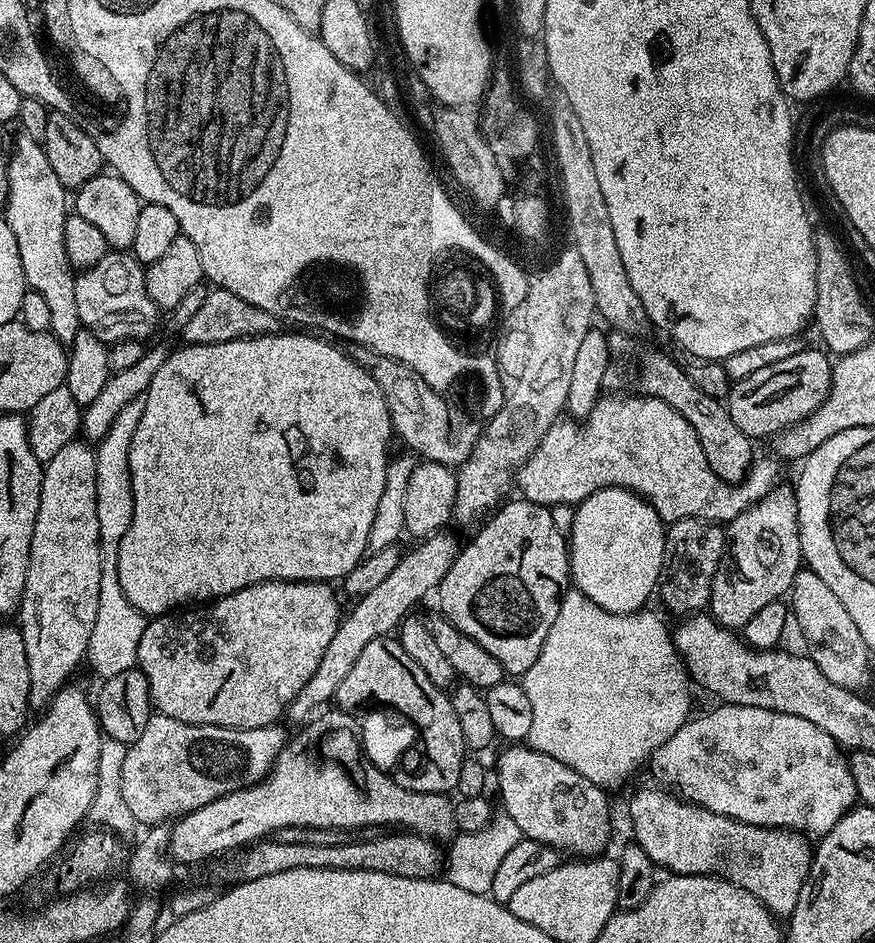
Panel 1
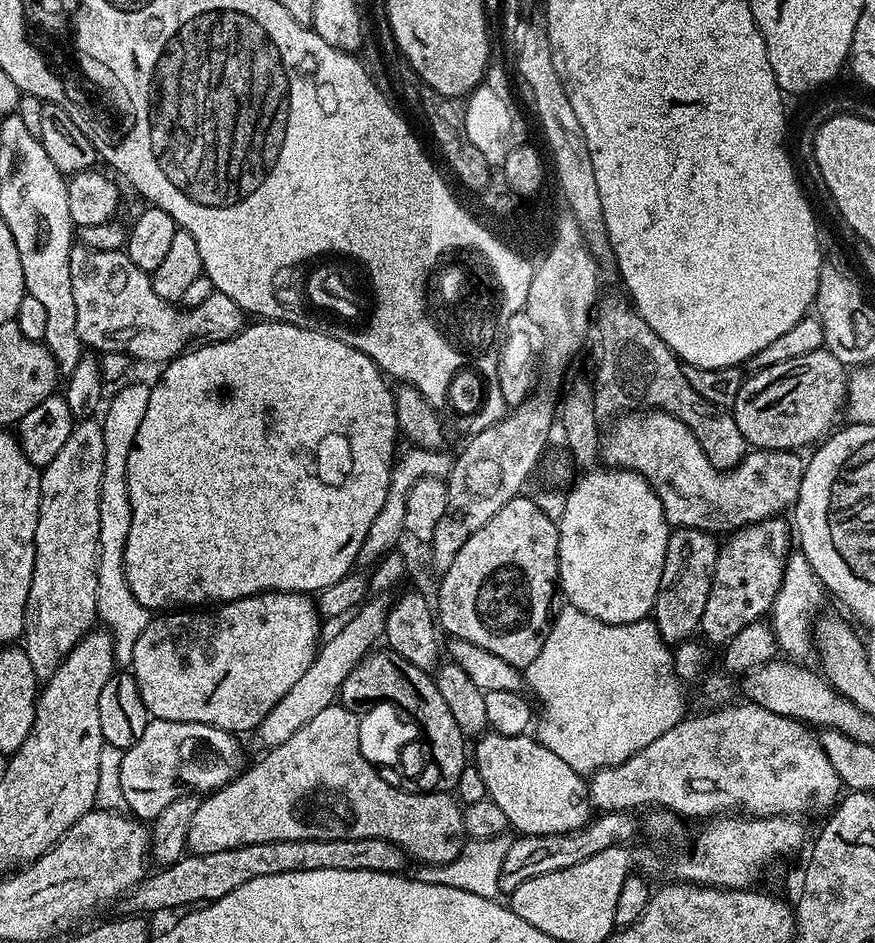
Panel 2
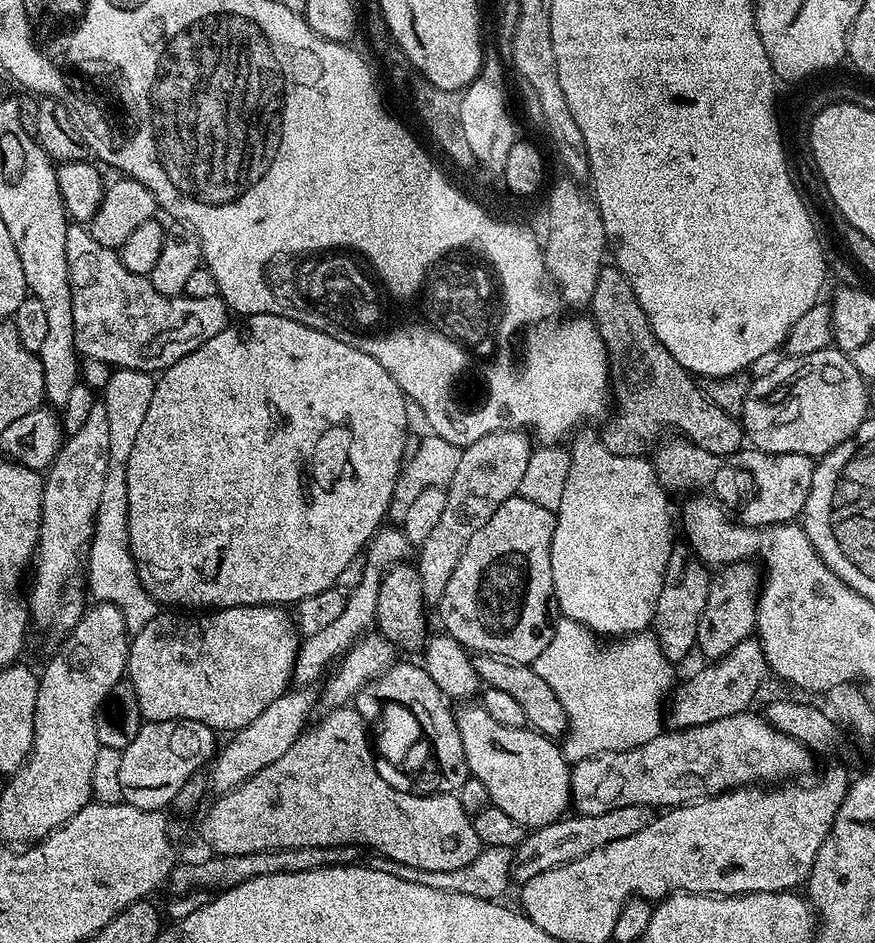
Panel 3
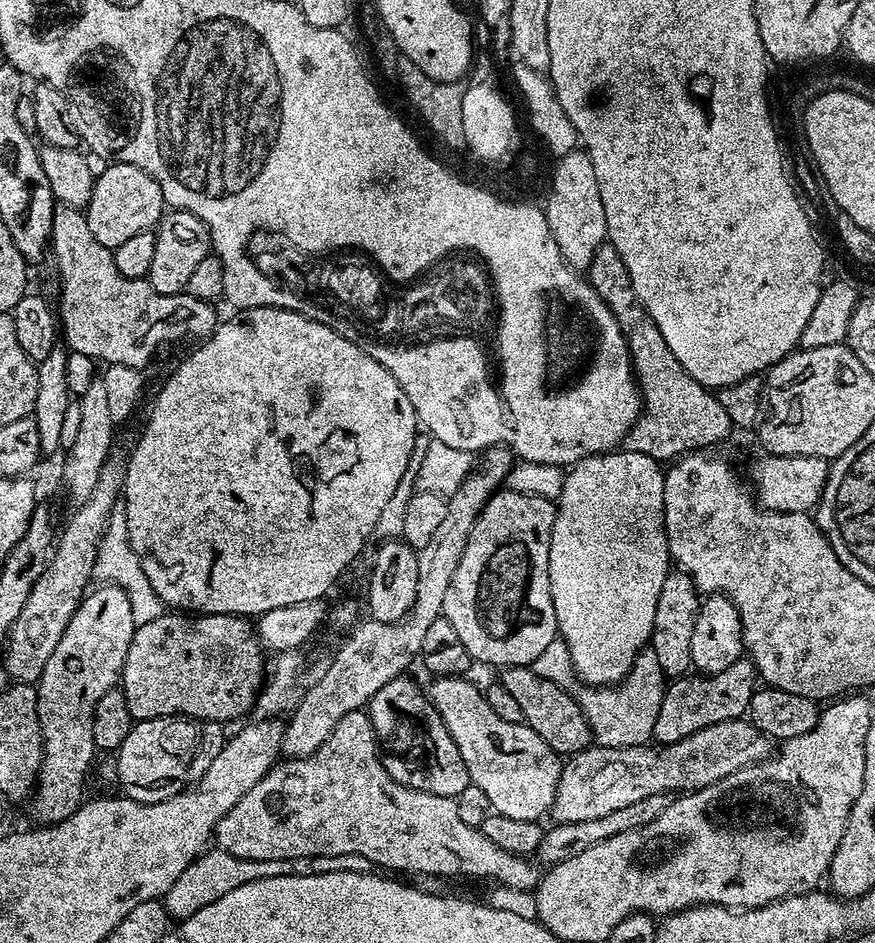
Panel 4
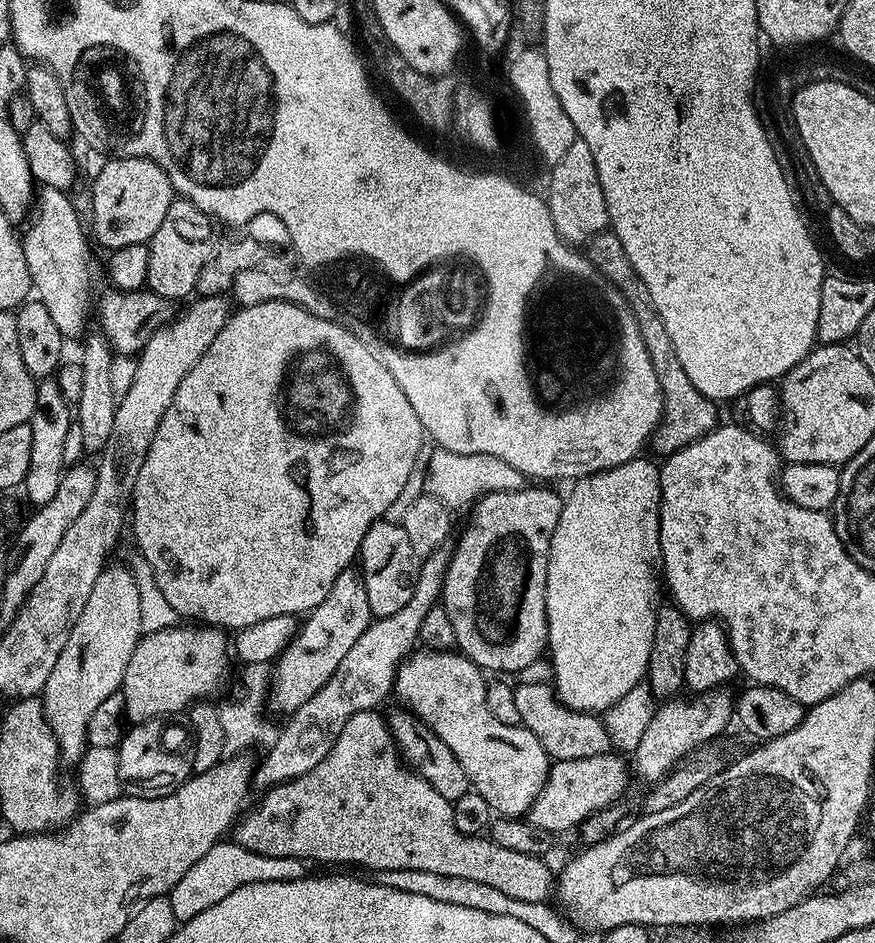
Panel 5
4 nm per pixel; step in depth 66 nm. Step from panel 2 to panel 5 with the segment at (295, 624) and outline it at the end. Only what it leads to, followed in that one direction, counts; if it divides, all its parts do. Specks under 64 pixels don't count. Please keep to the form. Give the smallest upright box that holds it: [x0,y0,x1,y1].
[122,626,230,725]

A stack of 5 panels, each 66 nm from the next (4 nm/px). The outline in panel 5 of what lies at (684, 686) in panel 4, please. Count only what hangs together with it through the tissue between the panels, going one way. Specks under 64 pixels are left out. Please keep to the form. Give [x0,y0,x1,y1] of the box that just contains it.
[634,687,734,782]

